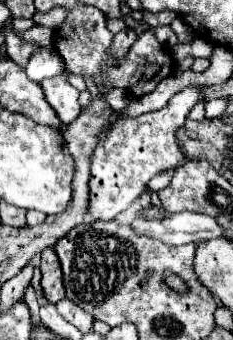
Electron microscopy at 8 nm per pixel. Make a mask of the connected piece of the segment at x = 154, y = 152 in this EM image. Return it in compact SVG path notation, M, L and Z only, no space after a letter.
M191 85L175 93L169 103L153 113L139 115L135 119L117 119L111 127L107 141L99 145L91 155L89 175L89 215L95 221L111 221L123 209L127 209L145 189L147 181L161 171L175 171L183 165L183 155L175 133L185 125L189 109L203 101L203 85Z

